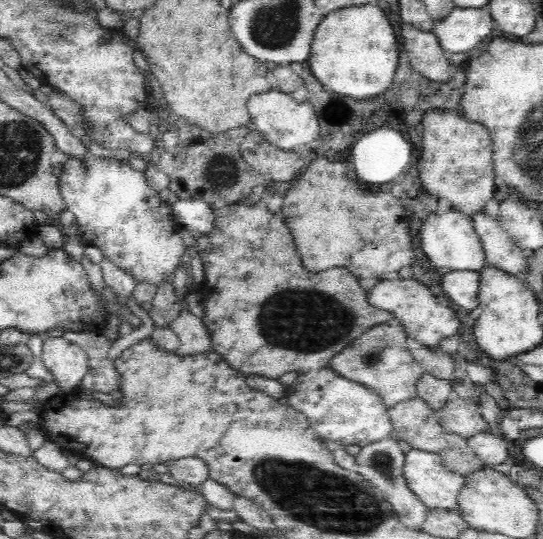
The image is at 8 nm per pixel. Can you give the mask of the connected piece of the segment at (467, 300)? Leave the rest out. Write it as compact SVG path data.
M466 270L466 272L450 272L442 278L442 288L448 298L452 298L454 304L466 310L474 310L478 307L480 273L478 270Z

